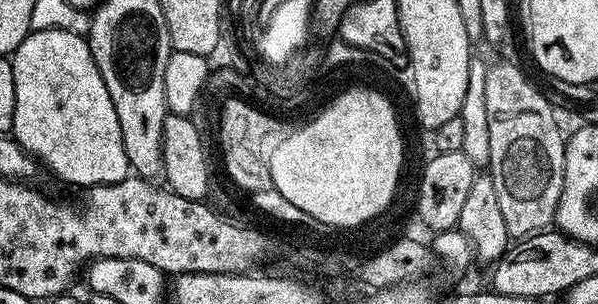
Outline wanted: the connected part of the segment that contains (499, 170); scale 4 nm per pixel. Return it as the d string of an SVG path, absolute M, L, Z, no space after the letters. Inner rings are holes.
M499 61L488 66L486 78L487 125L490 126L490 154L488 172L498 194L499 209L512 238L523 239L548 228L556 218L561 200L563 173L565 172L565 135L557 123L550 98L525 82L518 67L509 61Z

